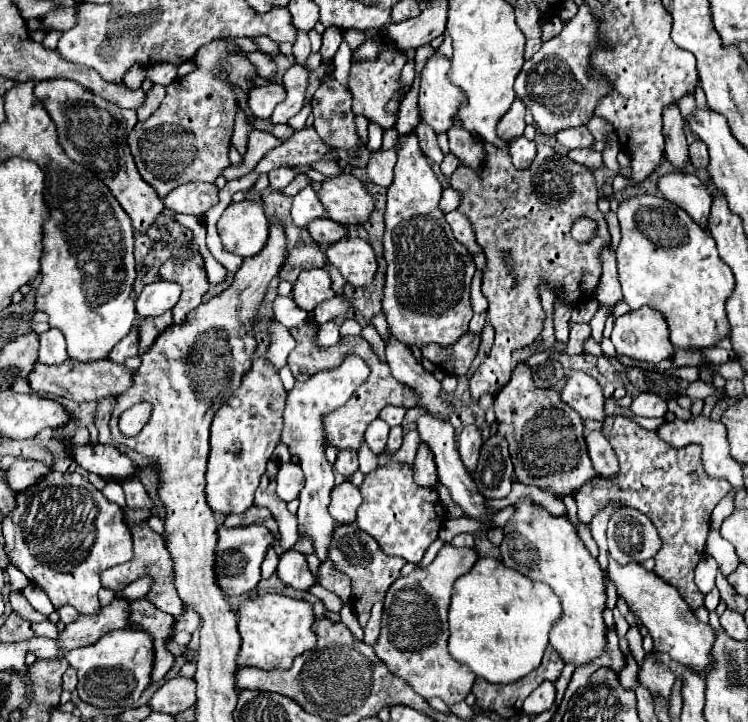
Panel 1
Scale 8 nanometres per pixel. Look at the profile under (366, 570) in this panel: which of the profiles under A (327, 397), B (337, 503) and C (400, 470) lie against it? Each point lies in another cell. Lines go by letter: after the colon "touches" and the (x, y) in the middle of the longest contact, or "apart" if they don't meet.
A: touches (330, 543)
B: touches (346, 524)
C: touches (379, 545)

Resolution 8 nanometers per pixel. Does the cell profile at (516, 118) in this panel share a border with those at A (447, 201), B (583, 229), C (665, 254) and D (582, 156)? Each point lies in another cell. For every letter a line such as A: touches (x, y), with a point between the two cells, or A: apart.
A: apart
B: apart
C: apart
D: apart

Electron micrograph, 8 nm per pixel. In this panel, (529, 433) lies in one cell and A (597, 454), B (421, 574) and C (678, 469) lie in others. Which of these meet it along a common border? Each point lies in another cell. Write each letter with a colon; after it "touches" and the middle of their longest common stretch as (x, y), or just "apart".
A: touches (588, 453)
B: apart
C: touches (584, 484)

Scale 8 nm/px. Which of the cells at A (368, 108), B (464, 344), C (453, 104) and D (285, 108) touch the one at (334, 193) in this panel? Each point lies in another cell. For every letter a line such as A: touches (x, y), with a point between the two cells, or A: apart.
A: apart
B: apart
C: apart
D: apart

